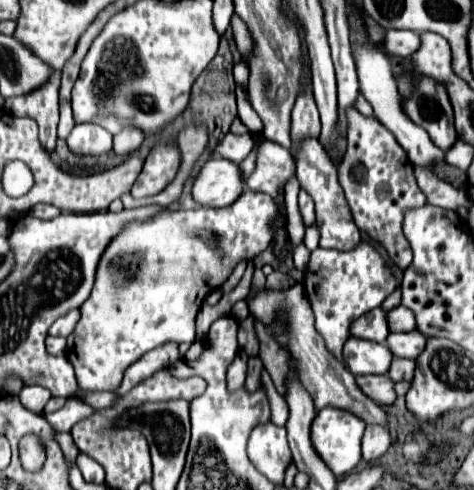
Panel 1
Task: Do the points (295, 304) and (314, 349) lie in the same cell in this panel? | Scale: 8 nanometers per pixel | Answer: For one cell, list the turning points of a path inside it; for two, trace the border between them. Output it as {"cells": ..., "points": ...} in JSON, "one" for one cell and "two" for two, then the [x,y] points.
{"cells":"one","points":[[297,328]]}

